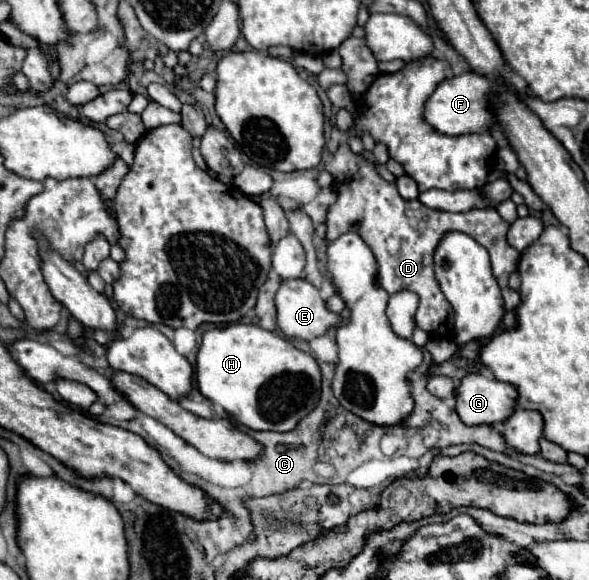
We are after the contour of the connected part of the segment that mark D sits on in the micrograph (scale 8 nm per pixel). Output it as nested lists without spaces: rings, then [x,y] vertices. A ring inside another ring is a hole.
[[[340,144],[332,160],[326,164],[326,170],[334,174],[336,180],[334,188],[338,192],[338,200],[328,208],[328,222],[326,222],[328,230],[318,248],[320,264],[326,266],[326,246],[334,242],[334,238],[354,230],[356,234],[360,234],[360,238],[370,246],[370,250],[376,256],[380,286],[388,294],[400,290],[412,290],[420,296],[416,324],[428,334],[440,334],[448,326],[452,314],[450,302],[444,298],[438,282],[434,280],[434,250],[448,232],[464,232],[470,234],[476,242],[480,242],[490,252],[498,284],[502,288],[508,286],[510,272],[518,268],[520,252],[508,244],[506,232],[510,224],[502,220],[502,216],[494,208],[472,208],[468,212],[442,212],[442,210],[428,210],[418,200],[406,202],[398,194],[396,186],[380,178],[374,166],[368,164],[360,154],[350,152],[348,144]],[[412,222],[416,222],[418,226],[414,226]],[[422,222],[424,228],[420,228]],[[476,222],[484,222],[488,226],[488,232],[484,236],[476,236],[474,232]]]

